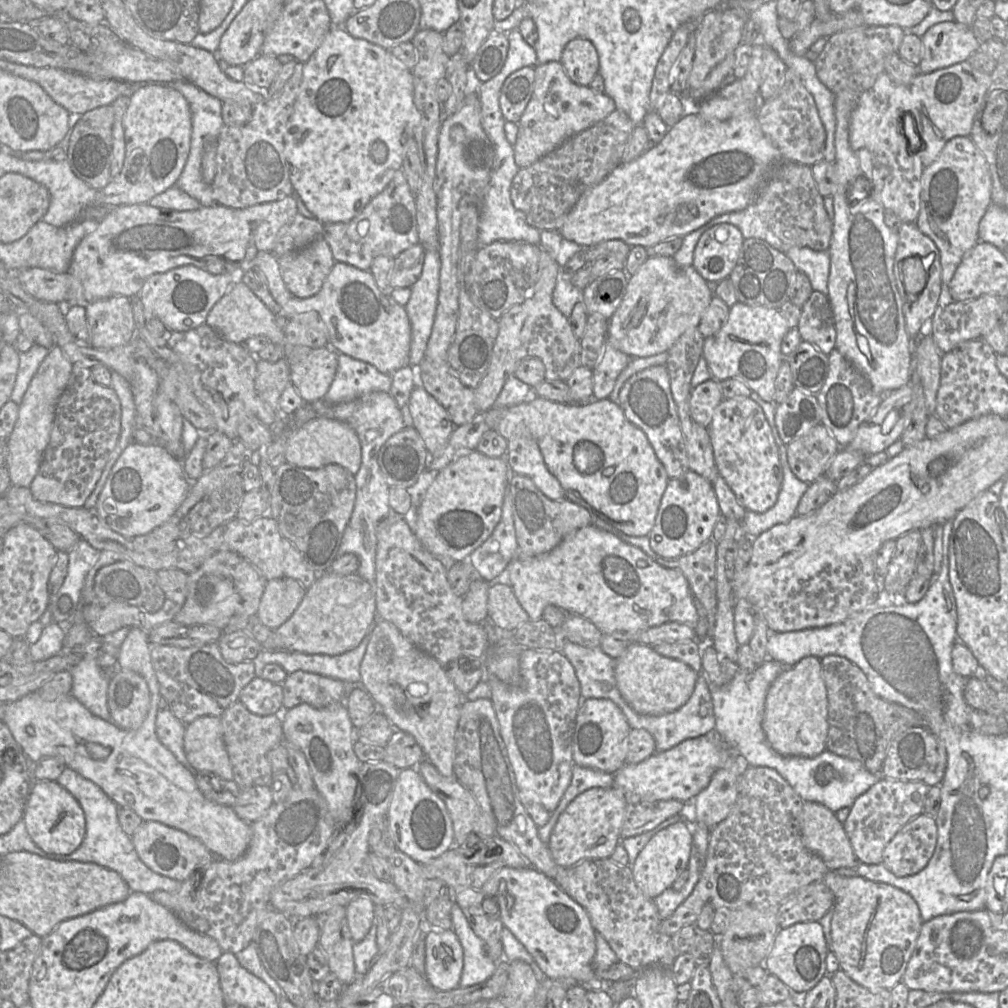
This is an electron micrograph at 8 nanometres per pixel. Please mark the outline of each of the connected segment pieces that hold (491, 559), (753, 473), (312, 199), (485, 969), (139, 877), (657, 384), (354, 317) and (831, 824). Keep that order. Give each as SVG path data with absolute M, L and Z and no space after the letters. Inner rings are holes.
M508 480L500 521L490 537L469 555L468 562L474 568L477 577L491 584L505 576L508 564L517 556L519 546Z
M750 397L723 399L708 427L718 473L746 511L766 512L777 500L782 484L779 450L762 408Z
M332 26L319 48L304 64L302 76L293 113L287 123L284 135L284 154L289 168L290 181L294 192L300 196L306 208L313 214L316 220L323 224L349 222L360 213L373 197L385 189L395 172L402 169L406 151L415 139L418 111L414 103L412 70L403 65L390 50L367 40L352 37L342 26Z
M453 901L451 909L452 930L463 950L463 969L459 988L471 987L488 980L496 963L487 953L485 943L473 932L459 905Z
M67 767L56 782L64 787L81 806L86 821L86 833L81 845L73 853L69 855L46 854L48 858L57 859L57 861L95 863L113 870L128 884L131 892L151 895L157 890L167 892L180 890L182 882L154 872L139 858L131 837L123 831L118 821L119 807L98 785Z
M666 365L651 366L632 375L619 393L619 405L627 419L646 434L670 479L677 478L690 469L685 439L671 393L670 376Z
M260 252L255 258L254 268L263 273L272 297L289 319L309 311L318 312L328 331L329 346L336 352L369 363L390 376L409 365L411 324L407 312L378 288L370 270L335 262L321 290L312 297L300 299L286 288L278 257L271 252Z
M804 801L800 815L804 846L818 855L829 870L855 868L860 863L843 824L826 806Z

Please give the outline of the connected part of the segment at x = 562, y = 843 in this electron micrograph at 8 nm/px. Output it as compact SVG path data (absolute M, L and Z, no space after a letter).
M615 787L591 788L574 798L553 828L548 848L558 866L572 867L586 859L610 858L620 843L626 799Z

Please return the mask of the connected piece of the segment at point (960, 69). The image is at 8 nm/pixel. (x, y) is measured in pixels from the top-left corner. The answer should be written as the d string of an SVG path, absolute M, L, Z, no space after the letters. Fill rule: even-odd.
M967 61L931 73L918 73L910 85L892 82L886 72L878 76L873 86L862 92L849 119L849 143L853 151L867 149L872 155L873 175L869 192L886 211L894 212L903 223L915 222L920 211L921 177L924 169L932 164L945 144L954 137L970 136L975 116L991 84L991 75L974 69ZM911 114L921 139L918 149L910 148L903 131L903 117Z

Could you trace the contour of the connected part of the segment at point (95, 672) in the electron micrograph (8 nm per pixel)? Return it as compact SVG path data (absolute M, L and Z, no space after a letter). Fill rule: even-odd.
M123 627L104 637L93 635L84 645L71 651L63 651L82 654L81 661L69 670L73 679L71 695L91 713L106 721L111 721L108 708L108 688L112 677L108 677L104 668L100 667L97 662L99 649L103 643L119 648L129 630L130 627Z

